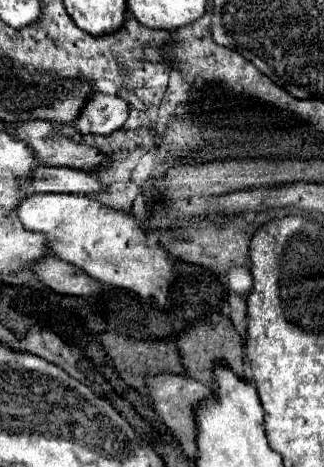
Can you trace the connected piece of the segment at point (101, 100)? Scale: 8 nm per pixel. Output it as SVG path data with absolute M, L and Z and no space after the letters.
M92 92L72 126L80 134L110 134L128 118L128 104L120 96Z

